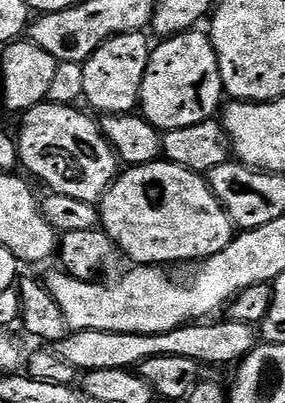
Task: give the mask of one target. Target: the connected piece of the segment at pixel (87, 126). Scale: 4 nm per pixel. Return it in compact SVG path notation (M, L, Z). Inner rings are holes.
M46 100L22 114L17 144L19 165L27 168L37 180L44 181L50 192L95 203L114 183L121 162L105 139L100 122L87 113L75 105L55 105Z

